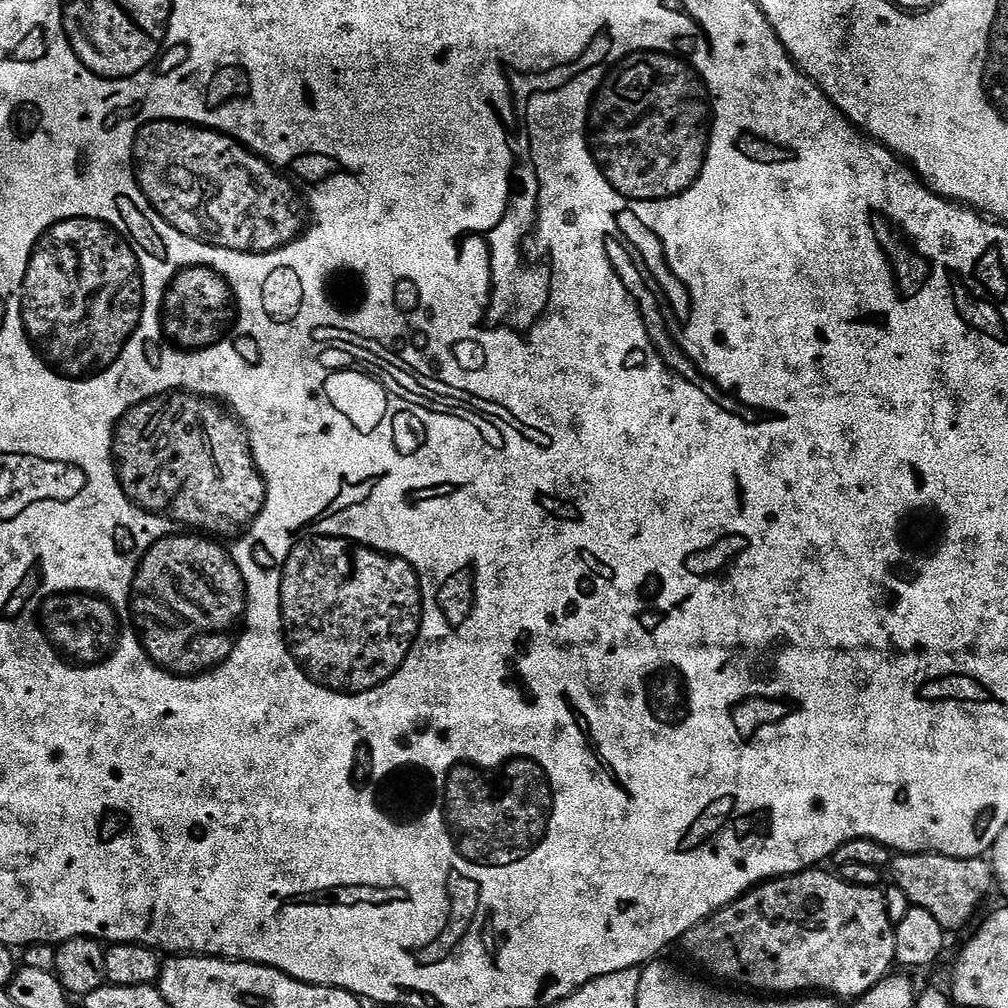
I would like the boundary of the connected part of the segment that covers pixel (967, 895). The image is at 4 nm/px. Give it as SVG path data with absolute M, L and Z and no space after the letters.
M906 852L893 855L891 872L891 883L906 894L912 907L927 910L948 934L966 927L983 906L988 891L994 888L992 865L978 856L954 858L937 852Z

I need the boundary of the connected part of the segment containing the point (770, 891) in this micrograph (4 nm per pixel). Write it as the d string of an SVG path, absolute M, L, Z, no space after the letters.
M807 868L792 876L765 880L738 897L684 936L682 947L708 972L732 984L749 984L760 994L827 994L832 998L864 996L893 971L896 929L886 914L879 887L854 886L835 871Z

